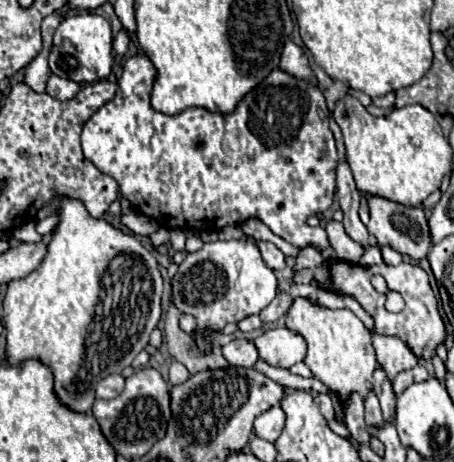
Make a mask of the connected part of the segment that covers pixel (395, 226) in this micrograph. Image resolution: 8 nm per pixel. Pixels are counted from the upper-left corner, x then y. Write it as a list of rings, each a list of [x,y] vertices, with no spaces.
[[[364,195],[370,211],[370,221],[368,221],[368,231],[378,239],[378,245],[388,245],[396,249],[402,255],[410,255],[412,259],[422,259],[428,255],[430,249],[430,231],[428,231],[428,221],[424,215],[424,209],[418,207],[406,207],[394,201],[388,201],[384,197],[376,195]]]

